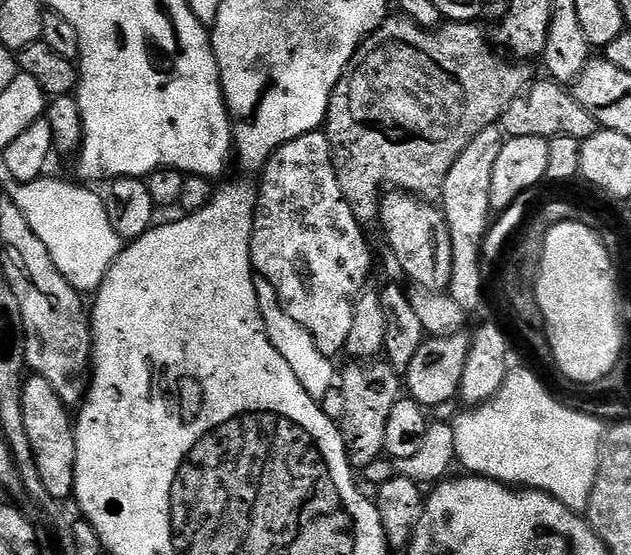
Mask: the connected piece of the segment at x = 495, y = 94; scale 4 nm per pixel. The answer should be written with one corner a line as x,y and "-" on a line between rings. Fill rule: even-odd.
386,17
382,26
361,43
360,48
355,52
355,56
347,64
343,76
335,84
335,88
331,92
329,107
325,113
323,132
329,138
329,147
333,149
333,167
337,173
339,188
343,192
347,204
351,204
351,212
355,216
355,220
362,224
378,221
383,191
386,188
403,190
407,194
416,194
417,197
426,200
440,199
441,189
447,180
447,172
451,172
451,164
455,164
455,160
461,155
463,148
467,148
467,144
471,144
471,140
475,140
475,136
479,136
479,132
483,132
483,128
494,125
505,109
509,107
511,100
515,100
519,95
525,93
531,82
529,70
525,67
528,65
518,64
513,60
504,62
496,54
498,51
494,49
491,42
491,47
489,47
489,42
485,39
485,34
480,30
480,25
477,22
446,21
432,30
417,25
416,22
407,17
393,17

